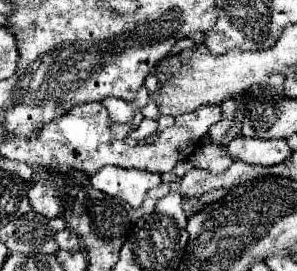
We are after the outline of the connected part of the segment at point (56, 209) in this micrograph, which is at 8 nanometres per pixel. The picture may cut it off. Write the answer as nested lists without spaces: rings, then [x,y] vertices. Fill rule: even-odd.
[[[37,182],[29,188],[29,204],[31,210],[37,214],[43,214],[45,218],[55,218],[61,212],[61,204],[57,200],[57,194],[53,192],[51,184]]]

